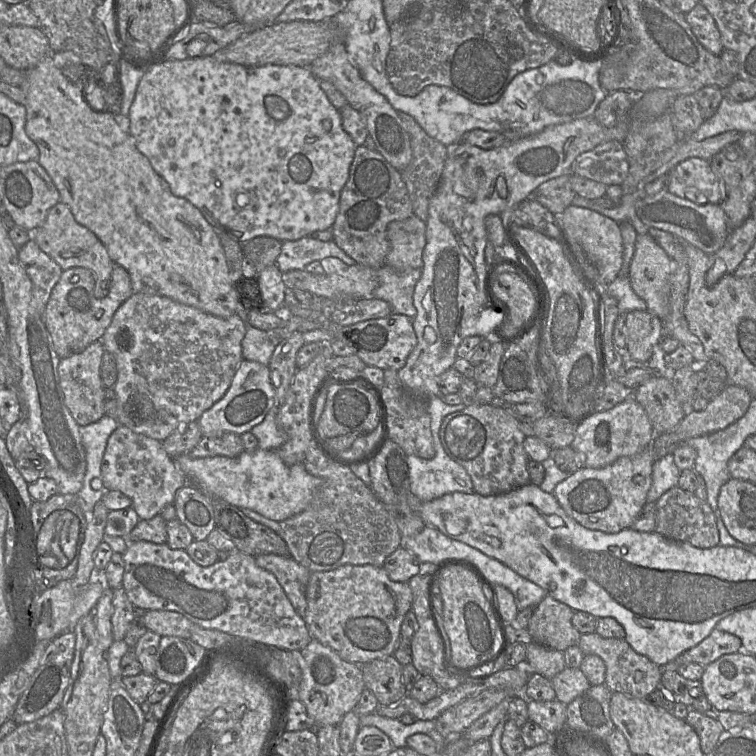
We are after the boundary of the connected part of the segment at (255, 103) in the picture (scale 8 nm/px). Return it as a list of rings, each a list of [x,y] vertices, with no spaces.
[[[215,56],[185,60],[167,59],[143,72],[127,118],[129,133],[134,138],[136,147],[148,158],[154,170],[167,181],[172,193],[187,199],[197,207],[219,232],[225,232],[239,242],[246,242],[257,236],[270,236],[282,242],[298,240],[315,231],[332,228],[339,209],[340,194],[348,180],[357,145],[343,129],[339,110],[329,101],[320,87],[319,79],[309,67],[272,64],[246,67],[219,61]]]

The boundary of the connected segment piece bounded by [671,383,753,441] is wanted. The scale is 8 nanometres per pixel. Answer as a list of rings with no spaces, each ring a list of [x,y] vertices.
[[[727,383],[704,410],[686,409],[684,418],[671,432],[679,436],[679,441],[685,441],[723,430],[746,413],[752,398],[744,388]]]

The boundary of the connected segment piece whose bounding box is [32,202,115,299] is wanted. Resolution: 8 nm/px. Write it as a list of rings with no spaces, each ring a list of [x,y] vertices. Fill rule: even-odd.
[[[58,202],[47,213],[43,223],[32,233],[39,247],[48,254],[63,270],[84,267],[91,270],[95,278],[94,296],[98,299],[108,295],[110,280],[115,263],[104,244],[87,227],[79,224],[68,205]]]

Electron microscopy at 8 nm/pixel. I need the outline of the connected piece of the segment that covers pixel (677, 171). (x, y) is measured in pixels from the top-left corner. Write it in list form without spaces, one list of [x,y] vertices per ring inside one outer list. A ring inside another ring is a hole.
[[[692,157],[670,172],[668,191],[697,204],[722,204],[725,191],[709,160]]]

